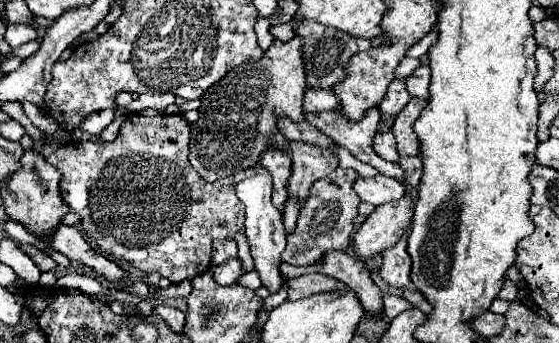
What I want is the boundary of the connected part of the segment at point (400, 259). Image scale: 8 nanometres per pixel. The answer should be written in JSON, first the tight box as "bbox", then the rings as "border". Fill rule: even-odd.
{"bbox":[379,234,415,290],"border":[[[407,234],[401,236],[401,240],[383,252],[383,264],[379,268],[379,276],[383,282],[387,282],[391,288],[399,290],[415,290],[415,284],[409,278],[411,272],[411,260],[407,254]]]}

